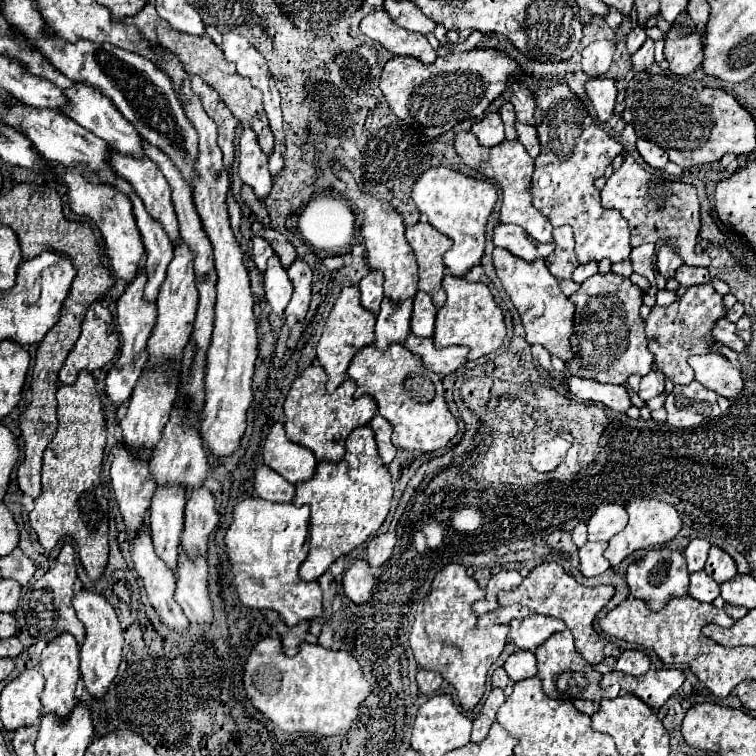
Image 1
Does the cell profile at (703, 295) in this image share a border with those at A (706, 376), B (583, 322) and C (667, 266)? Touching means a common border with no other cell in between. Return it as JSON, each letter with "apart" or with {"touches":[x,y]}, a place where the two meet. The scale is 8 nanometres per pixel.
{"A":{"touches":[694,355]},"B":{"touches":[647,342]},"C":"apart"}

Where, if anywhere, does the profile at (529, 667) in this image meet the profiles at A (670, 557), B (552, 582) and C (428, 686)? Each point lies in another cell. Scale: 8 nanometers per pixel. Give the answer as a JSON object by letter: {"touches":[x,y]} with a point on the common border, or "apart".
{"A":"apart","B":"apart","C":"apart"}

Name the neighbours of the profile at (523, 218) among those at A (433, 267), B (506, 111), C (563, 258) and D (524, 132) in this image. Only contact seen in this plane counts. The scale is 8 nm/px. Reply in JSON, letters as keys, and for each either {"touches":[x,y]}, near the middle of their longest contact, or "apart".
{"A":"apart","B":{"touches":[503,129]},"C":{"touches":[553,233]},"D":{"touches":[525,148]}}

